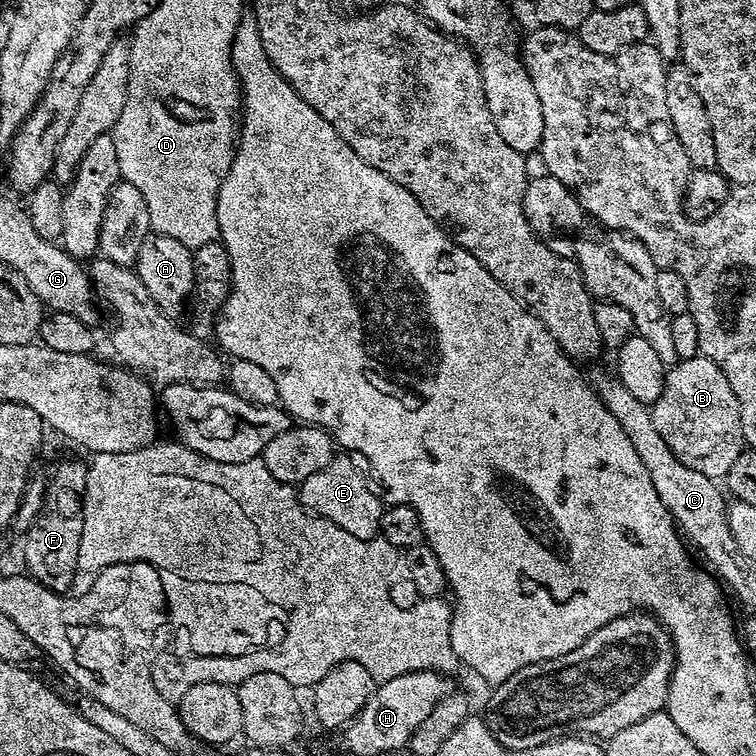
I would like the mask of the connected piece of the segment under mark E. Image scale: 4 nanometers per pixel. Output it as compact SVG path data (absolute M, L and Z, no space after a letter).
M337 454L333 456L330 466L322 466L318 474L310 474L310 478L300 481L298 495L307 512L334 522L334 526L346 530L346 534L354 534L354 538L374 540L380 536L380 523L386 504L377 489L368 485L359 467L361 465L351 455Z

